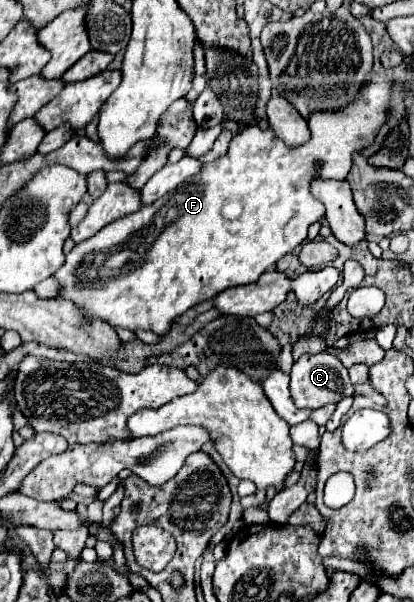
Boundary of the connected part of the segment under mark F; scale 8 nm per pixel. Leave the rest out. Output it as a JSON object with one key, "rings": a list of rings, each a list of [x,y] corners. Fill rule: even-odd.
{"rings":[[[372,75],[348,105],[312,111],[308,117],[308,123],[312,123],[310,141],[302,147],[288,147],[272,129],[260,129],[258,125],[242,129],[232,137],[226,155],[202,165],[202,171],[190,177],[190,181],[184,181],[154,205],[142,207],[122,221],[106,225],[94,237],[74,245],[66,255],[64,267],[54,273],[62,283],[62,299],[74,301],[86,309],[88,317],[100,317],[110,325],[130,331],[140,327],[164,335],[168,325],[186,309],[216,297],[228,287],[258,281],[266,269],[306,239],[312,223],[324,217],[324,205],[310,193],[316,163],[322,165],[320,173],[324,173],[324,177],[336,181],[346,179],[352,167],[352,155],[370,147],[380,127],[386,123],[394,83],[394,77]]]}

